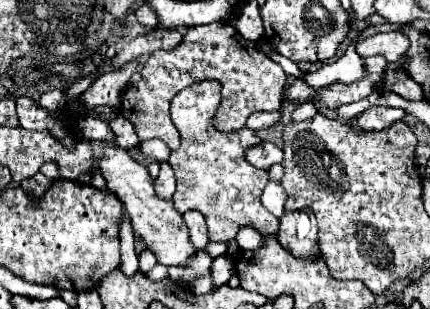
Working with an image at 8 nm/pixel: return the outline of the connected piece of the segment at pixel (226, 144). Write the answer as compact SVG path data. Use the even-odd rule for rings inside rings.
M217 81L193 83L187 89L183 89L181 93L177 93L175 99L171 101L171 119L173 119L175 127L177 127L177 131L181 133L181 145L169 157L169 165L173 167L175 177L177 177L177 191L173 195L175 209L179 213L197 209L207 221L211 241L231 241L231 239L237 237L237 231L241 227L255 227L261 235L277 233L277 229L279 229L277 217L273 213L269 213L261 205L261 193L263 193L265 185L269 183L267 171L255 169L245 159L245 149L259 145L261 139L255 135L255 131L251 131L247 127L243 127L243 129L239 129L235 133L217 131L213 127L213 117L215 117L215 111L219 107L219 101L221 101L221 85Z

